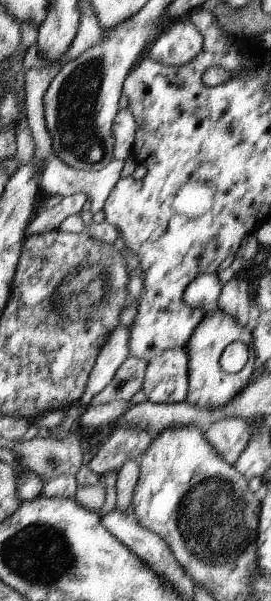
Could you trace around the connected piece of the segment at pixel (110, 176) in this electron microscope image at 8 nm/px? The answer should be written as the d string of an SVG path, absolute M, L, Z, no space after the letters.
M56 157L47 164L42 188L45 195L61 195L64 198L83 194L91 200L90 211L95 215L103 210L105 203L121 180L124 167L121 159L112 160L97 171L77 170L63 159Z

